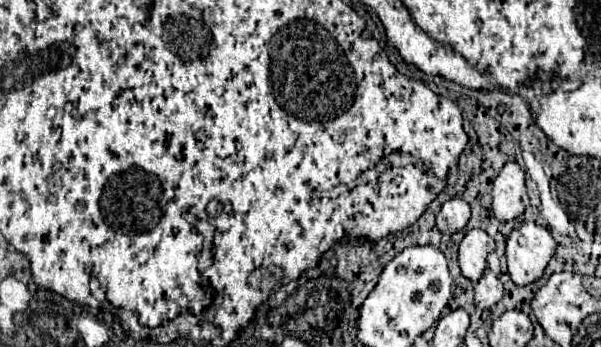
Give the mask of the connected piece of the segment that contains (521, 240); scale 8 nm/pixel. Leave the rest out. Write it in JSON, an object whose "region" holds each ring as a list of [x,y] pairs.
{"region":[[[523,223],[519,229],[513,229],[507,239],[507,267],[515,285],[523,287],[537,281],[549,259],[555,253],[555,241],[547,227]]]}

